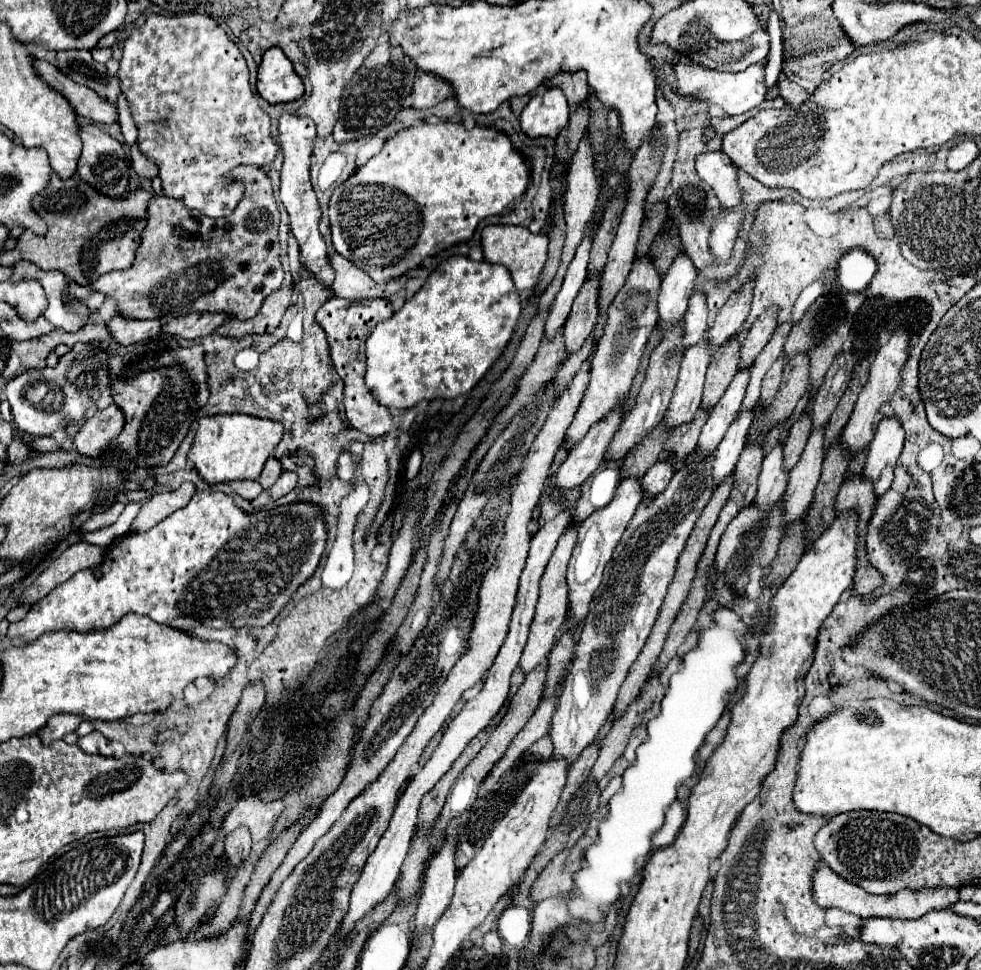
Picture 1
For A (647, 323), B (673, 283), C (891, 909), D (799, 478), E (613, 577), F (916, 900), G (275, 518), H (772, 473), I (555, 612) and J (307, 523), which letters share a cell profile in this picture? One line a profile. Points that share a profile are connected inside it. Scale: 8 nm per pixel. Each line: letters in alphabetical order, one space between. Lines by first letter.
A
B
C F
D
E
G J
H
I

